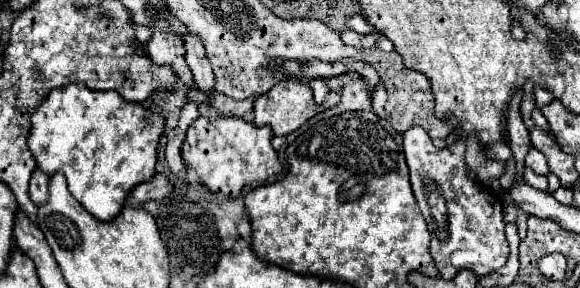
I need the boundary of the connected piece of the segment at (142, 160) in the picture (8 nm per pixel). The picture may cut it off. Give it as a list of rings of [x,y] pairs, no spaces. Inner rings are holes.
[[[68,84],[54,88],[42,104],[36,106],[28,148],[42,172],[48,176],[64,172],[70,194],[92,216],[108,222],[124,208],[130,192],[138,202],[170,194],[170,180],[164,174],[156,174],[156,152],[164,126],[166,118],[162,114],[148,110],[138,102],[126,102],[118,92],[102,92],[82,84]]]

